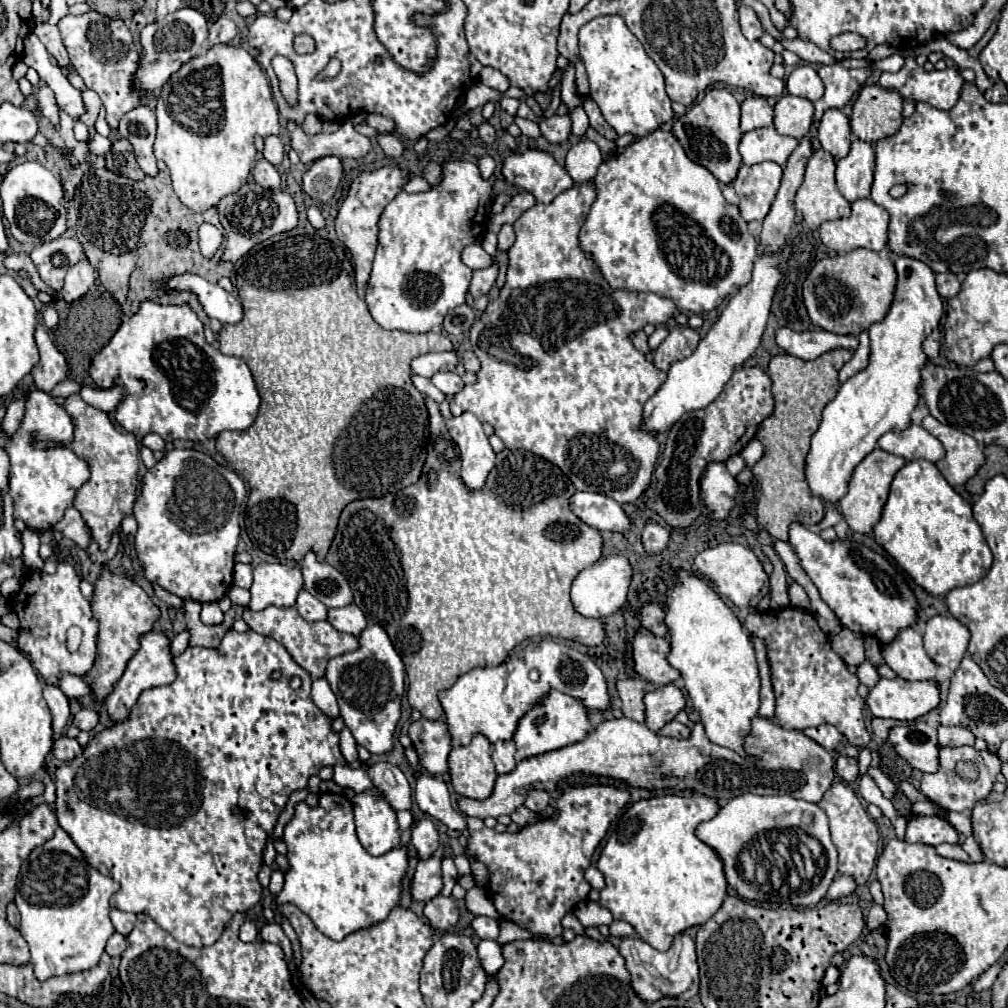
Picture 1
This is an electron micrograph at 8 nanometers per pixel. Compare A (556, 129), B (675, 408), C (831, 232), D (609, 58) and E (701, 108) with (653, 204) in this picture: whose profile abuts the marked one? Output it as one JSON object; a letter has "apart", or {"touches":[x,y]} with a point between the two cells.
{"A":"apart","B":{"touches":[741,286]},"C":"apart","D":{"touches":[647,134]},"E":{"touches":[694,159]}}

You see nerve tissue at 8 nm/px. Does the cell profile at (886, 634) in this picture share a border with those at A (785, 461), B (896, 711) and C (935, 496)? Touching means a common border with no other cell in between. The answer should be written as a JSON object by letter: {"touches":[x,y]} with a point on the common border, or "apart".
{"A":{"touches":[790,525]},"B":"apart","C":{"touches":[903,570]}}

